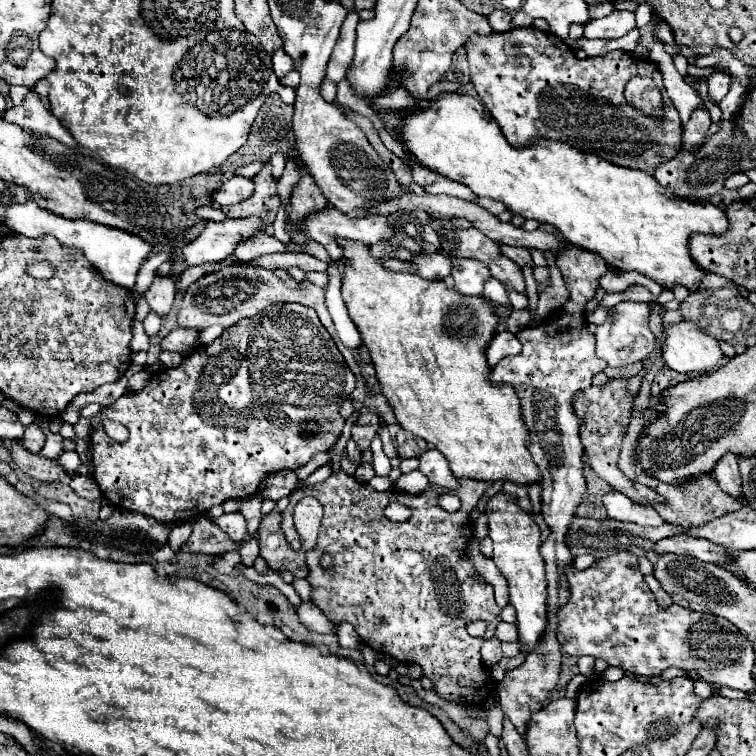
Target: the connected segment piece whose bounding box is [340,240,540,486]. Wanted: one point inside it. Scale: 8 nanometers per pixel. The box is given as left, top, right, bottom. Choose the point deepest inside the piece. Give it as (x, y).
(427, 342)

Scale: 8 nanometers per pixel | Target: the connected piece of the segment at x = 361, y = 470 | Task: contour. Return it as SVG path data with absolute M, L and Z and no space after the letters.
M362 462L362 464L356 468L356 474L354 474L354 478L356 478L358 482L368 482L372 476L374 476L374 468L372 468L370 462Z

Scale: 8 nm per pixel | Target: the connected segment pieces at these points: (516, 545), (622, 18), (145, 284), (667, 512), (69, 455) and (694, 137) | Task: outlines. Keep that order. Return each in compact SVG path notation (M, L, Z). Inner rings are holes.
M498 492L486 504L490 538L494 542L494 564L500 574L508 580L510 588L510 604L516 608L516 630L518 630L518 646L522 654L532 652L536 648L536 640L544 636L544 624L548 620L546 614L546 574L544 560L538 552L540 548L540 530L532 516L518 508L514 494Z
M614 10L610 16L586 22L584 24L584 36L590 40L594 40L594 38L600 38L600 40L620 38L620 36L628 34L634 26L636 26L636 22L634 22L632 12Z
M161 252L150 257L147 262L142 264L136 277L135 288L137 292L140 292L142 295L144 294L152 283L154 274L157 272L158 267L167 260L168 254L166 252Z
M640 472L638 478L636 478L640 484L646 484L650 486L658 496L664 498L664 502L642 502L646 506L652 506L666 522L670 524L680 524L684 528L688 526L700 526L700 524L706 524L718 516L724 516L728 512L736 512L742 508L742 502L736 500L734 496L728 496L718 484L716 484L716 478L712 474L704 474L704 476L696 476L696 478L688 478L680 484L668 484L668 482L662 482L662 480L656 480L650 472Z
M62 452L58 458L56 458L56 464L68 474L68 476L76 476L78 474L78 468L82 466L82 460L76 452Z
M700 106L692 112L688 124L684 126L684 138L682 138L682 146L684 150L694 150L704 138L706 138L706 132L710 128L712 120L710 120L710 112Z

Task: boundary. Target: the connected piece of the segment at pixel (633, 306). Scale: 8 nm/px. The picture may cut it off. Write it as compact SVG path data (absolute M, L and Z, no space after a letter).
M620 302L616 304L606 322L596 328L596 356L606 360L608 366L620 368L638 360L646 360L656 346L656 338L648 328L650 318L650 304L642 302Z

